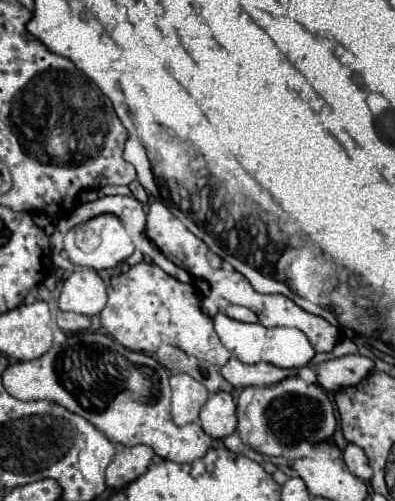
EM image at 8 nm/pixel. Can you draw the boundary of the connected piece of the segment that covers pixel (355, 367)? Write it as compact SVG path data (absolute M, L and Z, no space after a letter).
M344 355L316 367L318 385L326 391L338 391L360 383L374 369L374 361L362 355Z

